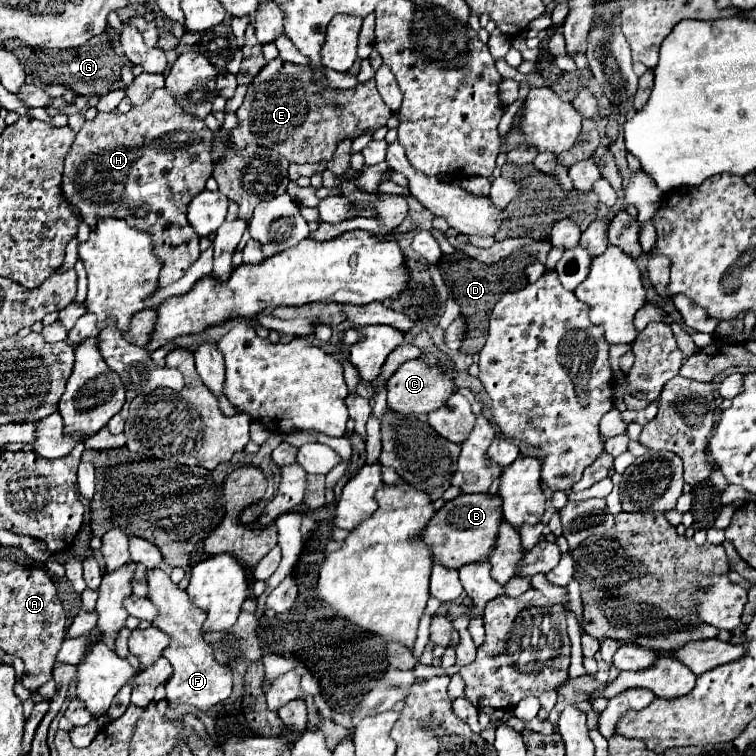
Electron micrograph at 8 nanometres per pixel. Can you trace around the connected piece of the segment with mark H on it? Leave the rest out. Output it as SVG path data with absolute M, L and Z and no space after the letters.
M156 89L144 105L132 107L124 115L116 111L98 113L94 121L86 121L82 125L82 129L76 133L70 155L64 161L64 197L74 207L78 207L82 221L88 227L96 225L98 219L116 217L128 221L128 225L134 229L148 231L156 245L156 255L164 261L164 267L160 271L160 287L166 287L184 277L188 267L200 255L200 237L196 237L196 231L192 229L192 225L188 225L186 207L196 193L206 189L206 181L212 177L212 141L214 135L202 119L192 117L192 113L180 109L168 89Z

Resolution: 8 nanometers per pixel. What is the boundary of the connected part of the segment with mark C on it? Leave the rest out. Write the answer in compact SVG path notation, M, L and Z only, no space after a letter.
M420 359L404 363L390 379L388 379L388 405L398 413L432 413L448 401L448 397L456 393L456 385L452 379L452 371L444 371L438 365L428 365Z

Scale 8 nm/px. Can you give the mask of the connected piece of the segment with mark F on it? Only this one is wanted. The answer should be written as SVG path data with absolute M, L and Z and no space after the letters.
M162 569L148 571L148 587L148 599L160 609L160 615L152 621L152 625L170 637L170 647L164 651L164 657L174 667L174 675L166 681L168 703L172 707L184 703L200 711L208 711L214 705L226 701L232 693L232 671L214 659L214 649L204 639L202 623L206 621L206 613L192 605L188 593L172 583L172 579Z

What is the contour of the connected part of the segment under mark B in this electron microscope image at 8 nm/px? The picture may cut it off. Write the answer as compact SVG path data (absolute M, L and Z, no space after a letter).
M478 493L478 495L458 495L448 501L436 515L430 519L422 541L430 545L434 551L434 561L442 563L448 569L460 569L468 563L488 561L498 537L498 527L504 521L502 517L502 501L500 495Z

